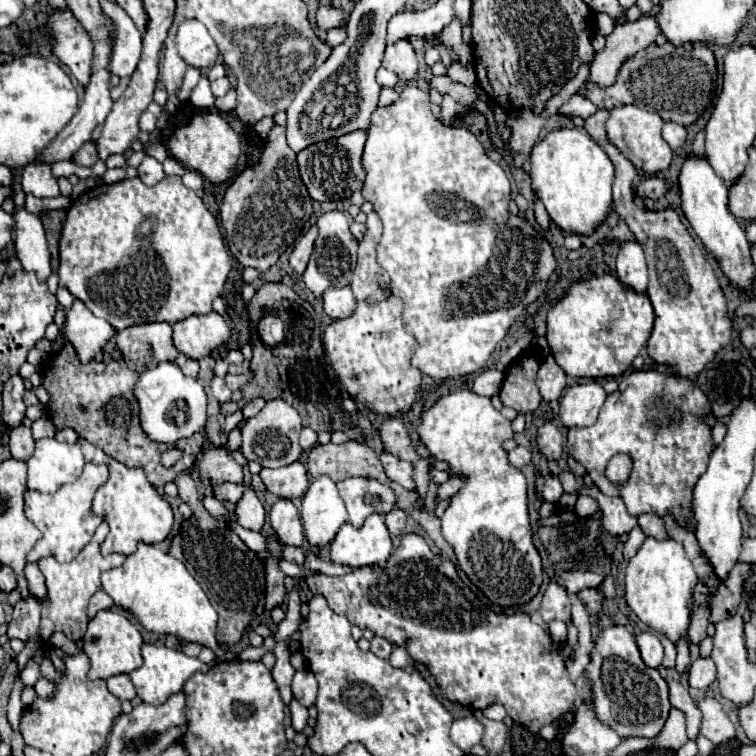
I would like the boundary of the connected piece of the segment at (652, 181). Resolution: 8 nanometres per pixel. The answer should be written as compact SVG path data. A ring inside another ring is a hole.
M645 178L639 182L639 186L633 190L633 196L639 196L639 198L651 198L651 200L657 200L657 198L663 198L667 192L667 184L665 180L661 178Z

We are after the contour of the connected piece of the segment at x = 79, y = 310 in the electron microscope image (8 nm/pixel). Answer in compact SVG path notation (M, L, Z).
M75 300L71 310L65 312L65 338L77 350L81 364L87 364L97 350L115 334L107 320L93 316L81 300Z

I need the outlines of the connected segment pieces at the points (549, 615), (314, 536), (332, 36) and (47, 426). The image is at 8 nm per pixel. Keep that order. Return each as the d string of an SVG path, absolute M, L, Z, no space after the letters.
M551 582L543 594L543 602L541 602L541 618L545 622L549 620L569 620L571 618L571 602L563 590L563 586L559 586L557 582Z
M327 476L311 482L309 490L301 500L301 522L303 532L313 550L321 550L331 544L337 528L347 522L345 504Z
M337 26L337 28L331 28L331 30L329 30L325 42L327 42L329 46L339 46L345 38L347 38L347 28L345 28L345 26Z
M43 416L43 418L35 420L31 428L33 428L33 438L35 440L39 440L39 438L53 438L55 436L55 430L57 430L49 416Z

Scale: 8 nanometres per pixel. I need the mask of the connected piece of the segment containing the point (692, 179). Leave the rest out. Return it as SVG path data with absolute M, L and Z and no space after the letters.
M691 152L683 160L681 172L679 172L679 190L681 190L681 210L683 210L685 218L689 220L691 228L695 230L695 234L701 238L703 246L717 258L721 270L731 280L731 284L737 286L745 298L751 298L753 294L749 288L751 288L751 278L755 274L755 268L753 268L751 256L749 256L751 244L747 242L745 232L737 224L735 216L729 214L729 210L727 210L725 182L715 174L715 170L711 168L711 164L705 156L697 156Z

